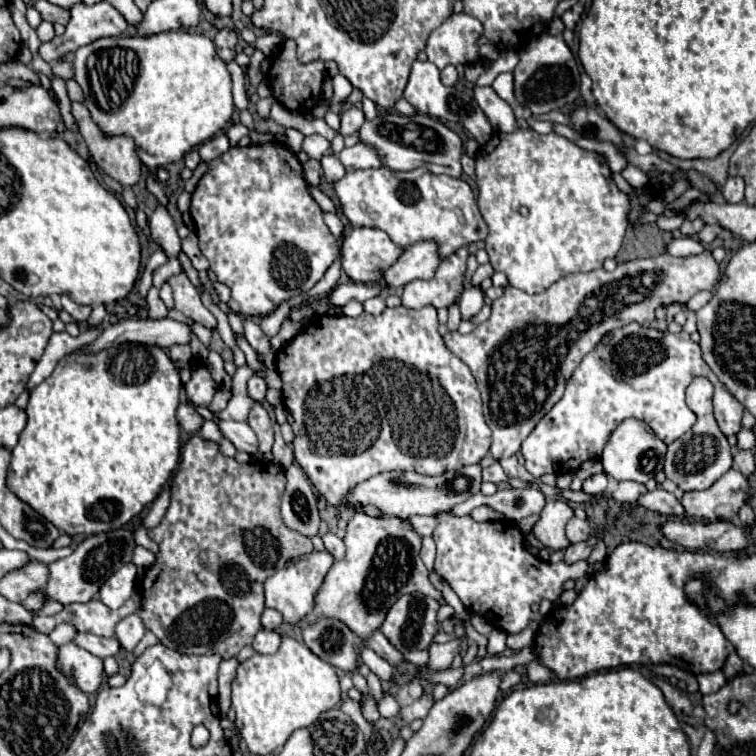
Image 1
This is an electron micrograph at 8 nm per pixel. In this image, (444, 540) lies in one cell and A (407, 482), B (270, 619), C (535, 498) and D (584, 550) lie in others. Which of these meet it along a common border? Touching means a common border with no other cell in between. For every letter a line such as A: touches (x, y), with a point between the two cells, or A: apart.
A: touches (441, 511)
B: apart
C: touches (458, 515)
D: touches (574, 562)

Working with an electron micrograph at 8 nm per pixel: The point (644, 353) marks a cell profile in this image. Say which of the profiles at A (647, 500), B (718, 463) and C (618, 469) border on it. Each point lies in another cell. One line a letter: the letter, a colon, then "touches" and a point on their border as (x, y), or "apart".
A: apart
B: touches (695, 413)
C: touches (636, 419)

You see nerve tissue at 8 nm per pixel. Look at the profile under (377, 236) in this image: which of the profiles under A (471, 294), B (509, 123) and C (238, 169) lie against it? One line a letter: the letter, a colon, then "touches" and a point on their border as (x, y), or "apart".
A: apart
B: apart
C: touches (340, 250)

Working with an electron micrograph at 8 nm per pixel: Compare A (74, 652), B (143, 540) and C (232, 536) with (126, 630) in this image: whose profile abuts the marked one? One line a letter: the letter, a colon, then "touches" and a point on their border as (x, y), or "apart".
A: apart
B: apart
C: touches (141, 619)

